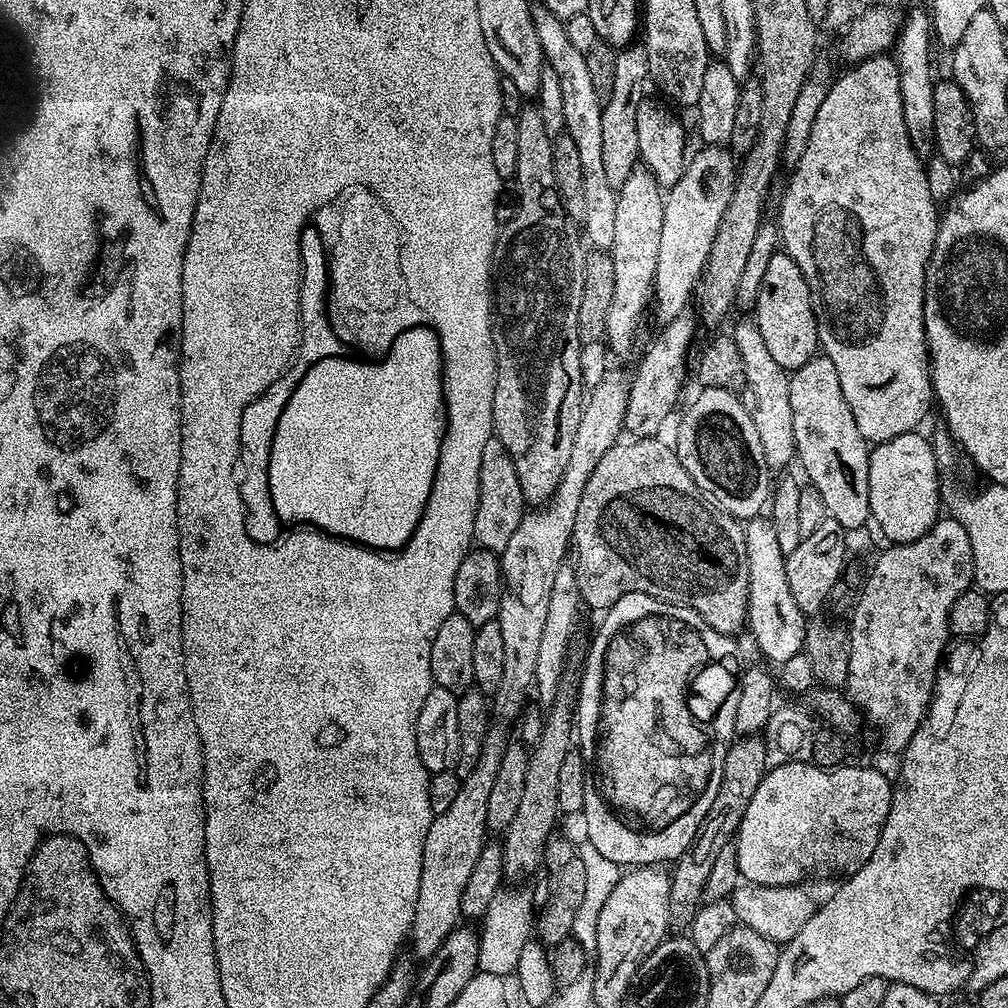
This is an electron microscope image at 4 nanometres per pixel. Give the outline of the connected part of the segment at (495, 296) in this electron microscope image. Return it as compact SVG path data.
M534 106L521 107L520 115L516 117L518 122L518 166L516 167L516 175L514 177L514 185L516 184L516 192L520 195L520 201L516 204L516 213L508 220L508 225L499 229L496 237L496 249L492 255L492 302L494 305L494 319L492 322L492 337L494 338L494 346L496 347L496 385L494 386L494 418L492 419L492 427L494 429L495 439L502 442L502 446L506 446L506 450L510 454L510 458L514 458L514 470L518 470L518 482L522 482L522 494L525 501L529 505L539 506L546 504L548 499L554 494L554 490L558 490L558 482L562 482L562 474L566 470L566 461L570 458L570 449L574 446L574 434L578 434L578 422L580 421L580 415L584 409L582 403L582 397L585 395L586 389L582 382L582 370L580 369L580 335L578 334L578 305L582 302L582 266L584 265L584 253L585 249L580 248L582 245L581 237L578 235L572 227L574 227L573 221L566 214L566 210L562 206L560 201L560 195L556 189L556 183L554 182L554 158L552 157L552 142L553 136L546 134L546 125L542 122L542 114Z

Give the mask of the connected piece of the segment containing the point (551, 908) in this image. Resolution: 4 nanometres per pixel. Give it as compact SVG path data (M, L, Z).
M560 834L553 835L544 847L542 873L544 877L536 884L534 891L534 932L545 945L555 946L569 939L574 926L574 916L585 893L585 867L575 843L563 840Z

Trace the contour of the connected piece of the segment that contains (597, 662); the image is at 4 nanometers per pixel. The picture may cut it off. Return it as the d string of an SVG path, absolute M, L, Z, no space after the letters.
M626 594L622 598L618 598L618 602L614 602L612 608L607 609L603 613L604 621L600 624L600 629L596 632L596 637L592 640L592 645L588 648L588 657L584 660L584 673L578 676L578 699L576 701L576 710L574 713L574 728L578 733L578 750L584 755L584 767L588 769L588 785L584 791L584 810L582 819L584 819L584 828L588 831L586 840L593 844L594 850L602 854L603 857L610 859L619 866L660 866L667 862L675 862L680 859L685 850L695 840L696 835L700 833L700 827L704 824L706 814L710 810L710 806L714 803L714 794L718 794L718 786L722 786L722 762L726 762L726 754L728 747L731 746L734 737L737 735L734 726L734 713L738 710L738 694L740 693L740 674L742 671L742 663L736 657L736 640L731 636L723 636L718 634L718 630L714 630L710 626L706 626L706 622L702 622L702 618L694 609L683 608L677 604L668 604L665 600L659 600L653 596L646 594Z

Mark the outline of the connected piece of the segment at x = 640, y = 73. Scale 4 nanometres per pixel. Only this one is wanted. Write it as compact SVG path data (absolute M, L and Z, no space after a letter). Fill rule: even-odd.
M643 43L619 49L616 54L616 73L614 91L610 102L602 106L602 163L606 165L606 179L610 186L619 189L630 175L630 170L638 166L640 160L637 133L638 105L646 97L644 87L650 84L647 68L647 54Z

